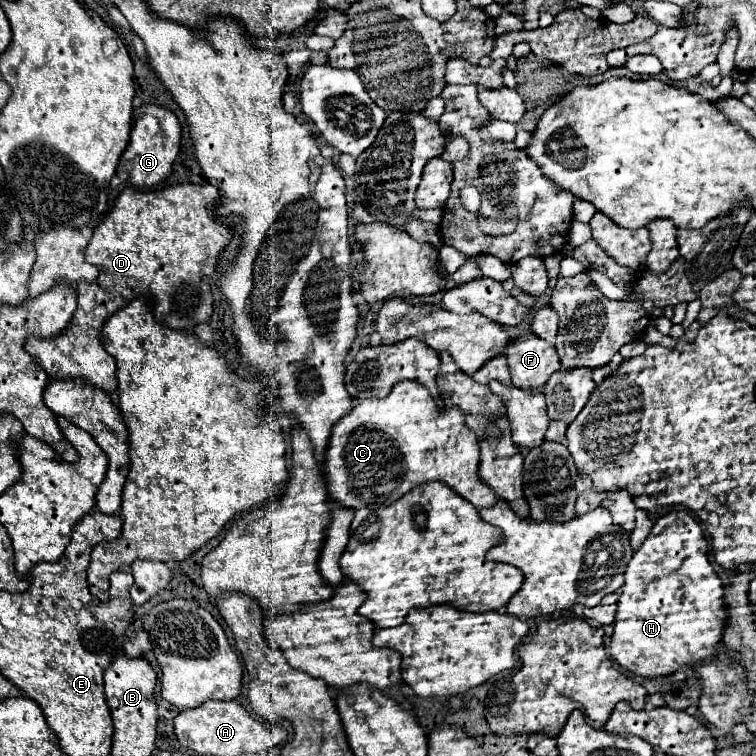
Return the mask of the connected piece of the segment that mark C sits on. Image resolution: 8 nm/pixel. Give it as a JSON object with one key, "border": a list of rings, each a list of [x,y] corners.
{"border":[[[403,380],[393,384],[385,398],[365,398],[347,416],[343,416],[331,432],[327,456],[327,488],[329,496],[347,508],[363,508],[367,504],[395,502],[421,482],[441,480],[451,486],[457,494],[467,498],[475,508],[491,506],[495,502],[495,492],[479,476],[479,444],[475,434],[465,426],[463,412],[457,406],[439,408],[429,394],[429,390],[415,382]]]}

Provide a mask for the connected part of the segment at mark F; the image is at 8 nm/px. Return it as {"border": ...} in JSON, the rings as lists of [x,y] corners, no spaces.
{"border":[[[523,332],[513,338],[505,350],[511,382],[519,388],[533,388],[541,392],[545,380],[561,368],[557,350],[533,332]]]}

